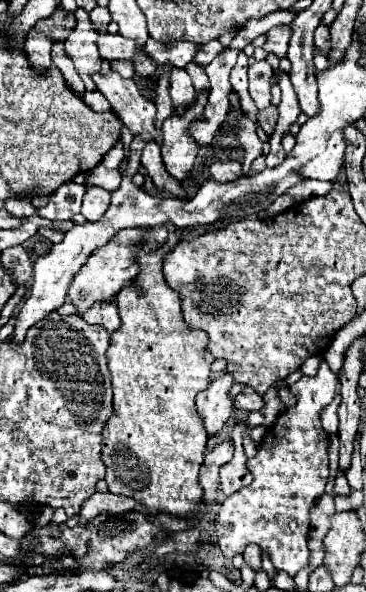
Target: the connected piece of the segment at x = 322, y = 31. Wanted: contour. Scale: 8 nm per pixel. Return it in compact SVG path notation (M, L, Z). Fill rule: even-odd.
M319 24L319 26L317 26L317 30L315 30L315 46L317 46L323 54L327 54L327 46L331 46L331 44L329 44L329 26L327 26L327 24Z

